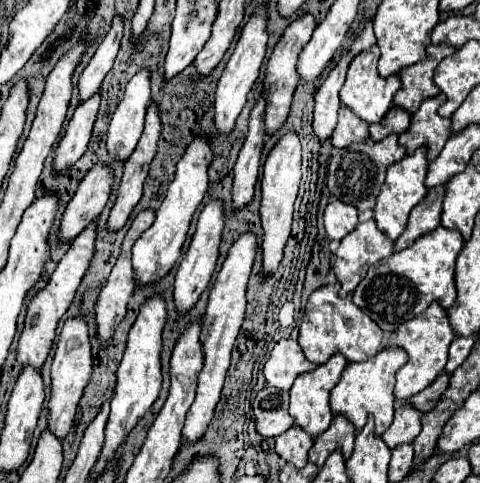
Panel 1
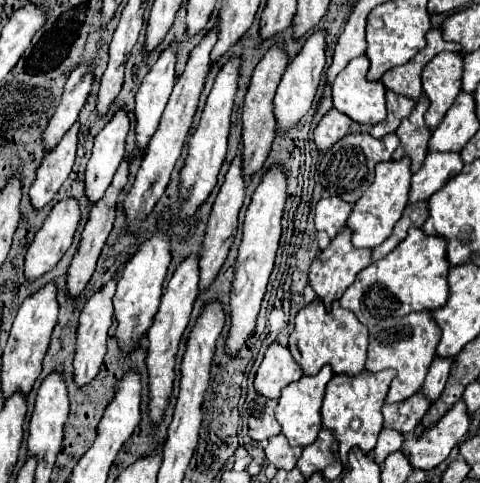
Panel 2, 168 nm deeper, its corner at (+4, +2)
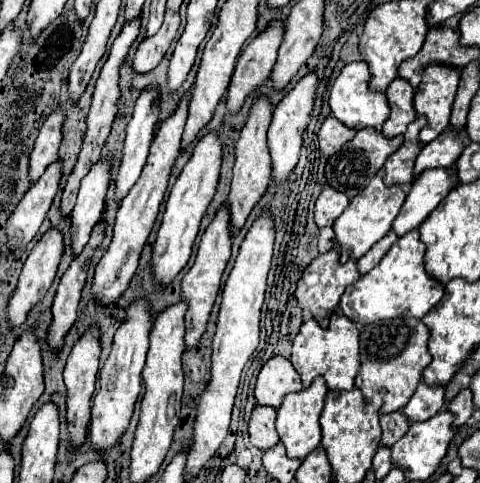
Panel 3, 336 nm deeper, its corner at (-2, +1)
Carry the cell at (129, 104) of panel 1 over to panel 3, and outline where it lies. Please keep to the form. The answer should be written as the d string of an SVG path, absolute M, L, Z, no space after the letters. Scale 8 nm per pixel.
M102 157L90 173L82 179L78 201L72 209L72 251L80 255L90 239L92 227L100 221L104 211L104 199L110 187L112 157Z

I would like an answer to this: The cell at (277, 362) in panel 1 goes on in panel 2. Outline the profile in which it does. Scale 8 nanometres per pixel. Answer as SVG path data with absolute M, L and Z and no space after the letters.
M270 344L264 360L254 376L254 388L260 396L280 398L280 390L302 378L300 366L294 362L290 350L280 344Z

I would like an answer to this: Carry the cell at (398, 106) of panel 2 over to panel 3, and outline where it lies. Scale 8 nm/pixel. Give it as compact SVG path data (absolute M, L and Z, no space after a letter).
M396 77L394 83L386 89L386 97L390 103L390 117L382 125L382 135L384 137L394 137L406 131L408 123L416 119L416 109L414 109L414 89L406 79Z

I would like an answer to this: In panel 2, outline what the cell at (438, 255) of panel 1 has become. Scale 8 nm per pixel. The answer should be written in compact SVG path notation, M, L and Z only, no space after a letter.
M410 228L408 236L382 260L362 270L352 286L338 300L342 308L348 308L364 326L374 326L388 316L406 316L418 310L434 310L446 304L448 298L448 260L446 242L438 236L426 236L420 228Z

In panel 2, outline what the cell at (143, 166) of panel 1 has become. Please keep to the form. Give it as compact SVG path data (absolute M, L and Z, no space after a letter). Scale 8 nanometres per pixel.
M122 162L120 168L116 170L114 180L112 180L112 184L108 186L106 194L104 194L102 200L100 200L96 206L92 206L92 210L90 210L90 218L88 218L86 228L84 228L82 238L80 238L80 246L78 246L74 258L72 258L70 266L68 266L68 274L66 274L66 292L68 292L68 296L70 296L72 300L78 298L78 294L84 290L84 286L88 284L88 280L90 280L94 268L96 268L96 260L98 260L98 256L100 256L100 250L102 250L102 246L104 246L104 242L106 242L106 238L108 238L108 234L110 234L110 230L112 230L118 194L120 194L120 190L126 186L126 182L128 182L128 162Z

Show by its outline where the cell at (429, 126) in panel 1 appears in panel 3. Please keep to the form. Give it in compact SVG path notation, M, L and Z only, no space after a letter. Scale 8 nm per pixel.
M416 117L416 121L412 121L408 125L408 131L404 133L402 147L396 153L392 153L384 165L384 169L386 169L384 183L386 185L410 185L412 183L414 163L422 149L418 133L424 125L426 125L426 117Z

